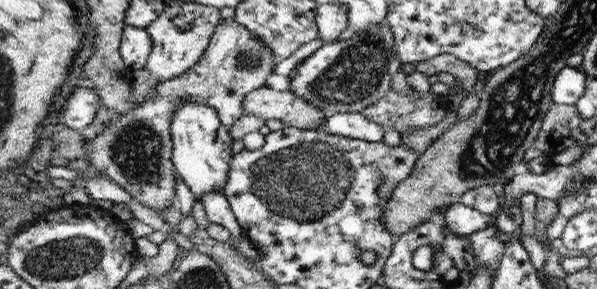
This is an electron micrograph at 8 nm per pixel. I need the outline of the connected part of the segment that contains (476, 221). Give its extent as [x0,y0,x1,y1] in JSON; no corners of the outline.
[445,204,495,237]

